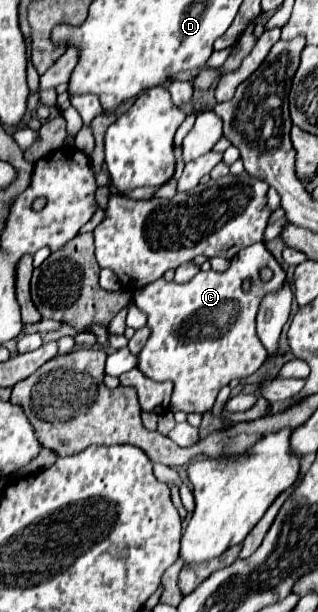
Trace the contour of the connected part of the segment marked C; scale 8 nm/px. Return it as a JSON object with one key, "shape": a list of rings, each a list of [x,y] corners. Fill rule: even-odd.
{"shape":[[[255,243],[251,247],[245,247],[231,259],[231,267],[225,273],[215,273],[215,271],[199,271],[189,283],[175,283],[175,281],[165,281],[157,279],[155,283],[139,289],[133,293],[135,305],[149,317],[147,325],[151,327],[151,337],[145,343],[145,347],[137,355],[137,369],[147,375],[153,381],[173,381],[173,397],[169,409],[183,411],[183,413],[207,413],[215,405],[217,393],[221,387],[229,385],[231,379],[243,379],[253,375],[263,361],[267,359],[267,351],[263,343],[257,337],[255,331],[255,317],[259,303],[265,293],[277,291],[285,279],[285,271],[281,265],[275,261],[275,257],[265,249],[265,243]],[[261,267],[271,267],[273,279],[261,281],[259,279],[259,269]],[[245,279],[251,279],[249,291],[243,289]]]}

